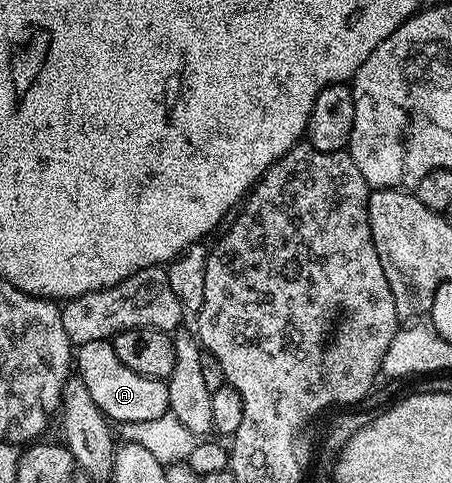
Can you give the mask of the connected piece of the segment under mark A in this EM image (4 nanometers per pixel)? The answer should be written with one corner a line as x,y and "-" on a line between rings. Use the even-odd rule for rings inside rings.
91,340
87,344
77,346
75,350
75,374
87,386
91,398
101,409
110,423
124,424
142,422
143,420
159,420
169,413
169,388
160,378
139,376
139,372
131,372
123,360
119,360
112,341

